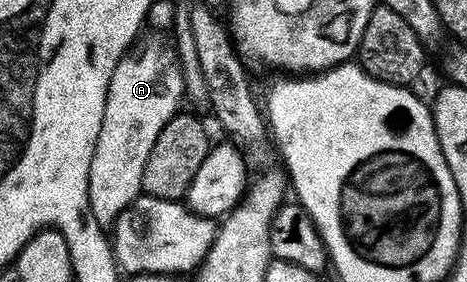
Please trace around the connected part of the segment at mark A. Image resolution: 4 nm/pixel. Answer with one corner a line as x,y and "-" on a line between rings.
161,38
143,42
121,57
111,76
107,104
103,108
103,124
91,156
89,207
95,220
106,228
112,227
142,193
143,168
147,156
151,156
151,144
155,144
159,132
163,132
163,124
182,109
181,100
186,97
184,74
176,49

